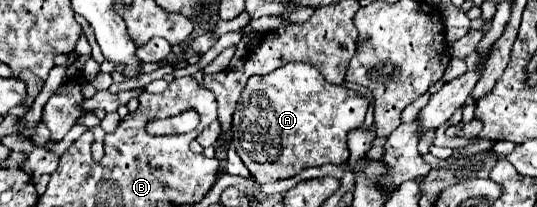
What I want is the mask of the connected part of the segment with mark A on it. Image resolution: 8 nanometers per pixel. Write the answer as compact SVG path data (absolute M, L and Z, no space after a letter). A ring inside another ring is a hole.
M285 64L277 70L273 70L271 74L267 76L251 76L247 80L247 86L243 88L243 94L241 94L241 100L237 104L237 110L233 114L233 122L231 122L231 146L237 150L239 158L243 160L243 164L249 168L251 176L263 184L263 182L275 182L275 180L281 180L281 178L291 178L291 176L297 176L303 168L311 168L311 166L323 166L323 164L343 164L349 160L349 150L347 150L347 132L357 128L359 124L363 124L365 120L365 112L367 112L367 106L369 106L369 100L363 98L363 96L355 96L351 94L347 88L343 86L335 86L335 84L327 84L325 78L311 66L311 64Z

